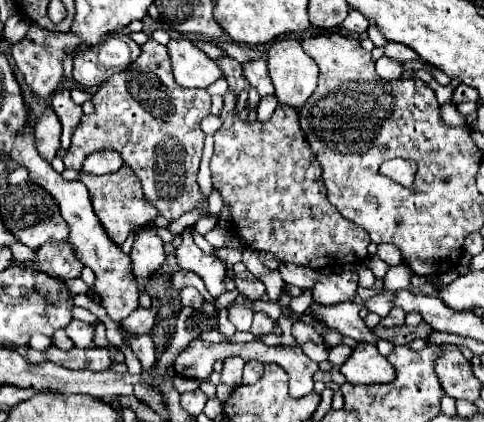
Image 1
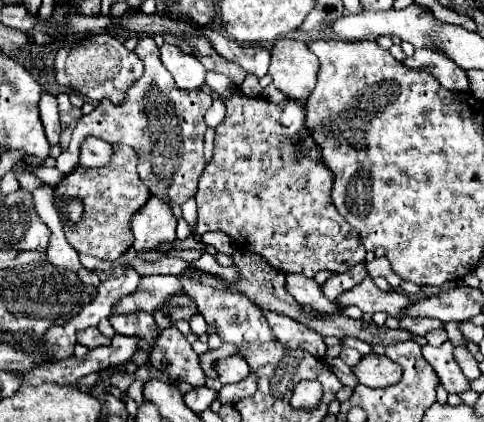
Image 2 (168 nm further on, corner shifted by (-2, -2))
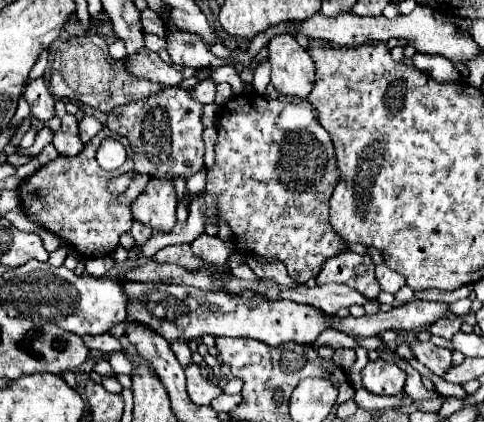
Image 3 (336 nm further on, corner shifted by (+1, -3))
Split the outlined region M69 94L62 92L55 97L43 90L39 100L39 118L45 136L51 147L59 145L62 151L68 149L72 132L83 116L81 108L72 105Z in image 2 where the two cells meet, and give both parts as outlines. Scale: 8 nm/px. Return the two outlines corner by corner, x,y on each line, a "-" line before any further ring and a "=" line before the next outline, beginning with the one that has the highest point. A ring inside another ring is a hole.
43,90
39,100
39,118
42,121
45,136
51,147
59,145
61,123
57,99
48,91
=
62,92
62,94
56,96
61,123
59,148
62,149
62,151
68,149
72,132
76,129
80,117
83,116
81,108
72,105
69,94
70,92

